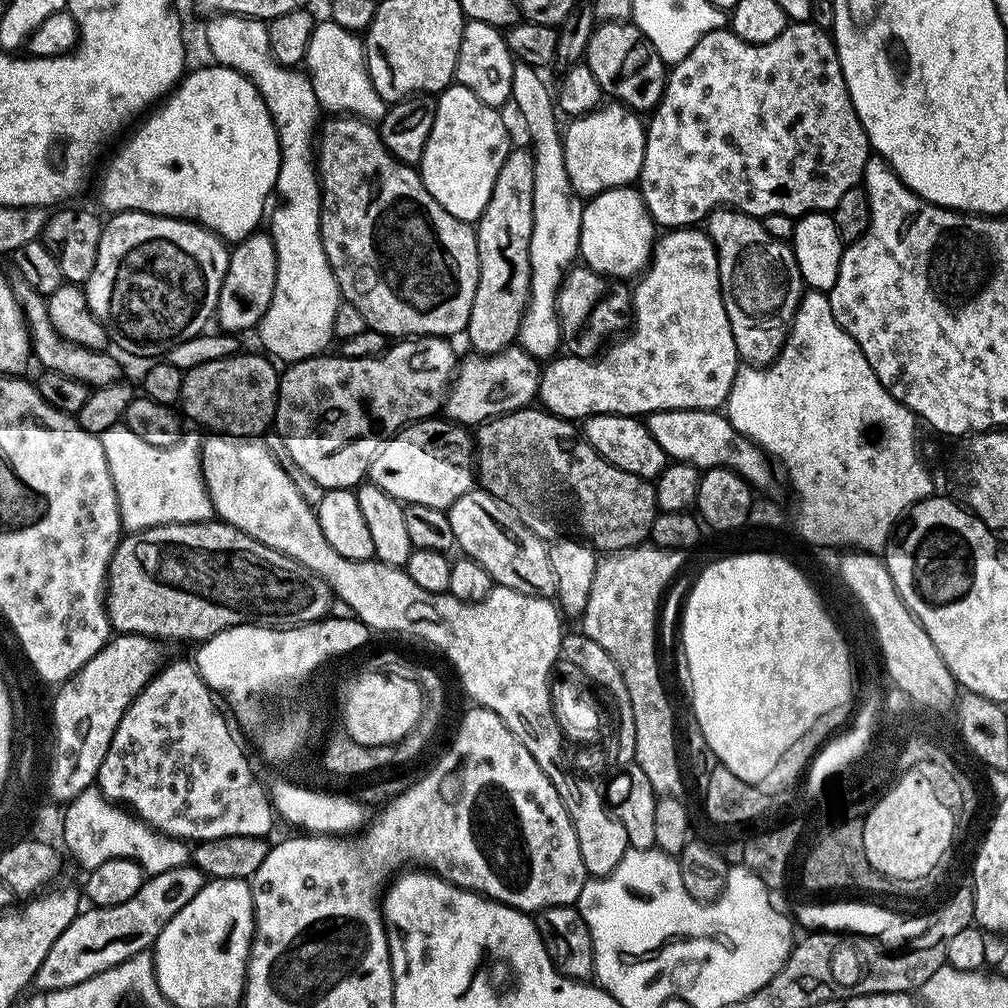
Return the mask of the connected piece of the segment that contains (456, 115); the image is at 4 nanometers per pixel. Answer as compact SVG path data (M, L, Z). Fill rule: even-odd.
M455 82L436 96L434 126L418 171L438 206L454 214L454 218L475 222L486 210L486 202L490 202L494 178L498 178L498 170L502 170L502 162L510 151L508 128L500 115L466 86Z

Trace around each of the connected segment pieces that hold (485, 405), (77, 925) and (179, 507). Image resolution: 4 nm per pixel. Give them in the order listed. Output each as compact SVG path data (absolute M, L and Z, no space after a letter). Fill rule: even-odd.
M513 346L491 354L468 354L459 361L444 397L442 412L454 424L479 426L493 416L529 407L540 390L542 364L525 348Z
M195 866L172 868L165 873L149 875L138 894L119 906L85 907L74 922L62 930L54 946L50 946L50 954L46 954L36 972L35 987L40 987L44 994L57 992L59 988L86 982L92 976L134 958L134 954L149 951L158 934L162 934L166 922L170 922L170 918L174 918L174 914L178 914L178 910L182 910L182 906L186 906L186 902L190 902L205 883L204 873Z
M187 431L174 446L166 448L141 440L119 444L110 439L102 439L102 450L106 450L106 466L110 466L110 478L118 498L120 523L129 533L145 532L163 524L201 524L203 520L213 519L212 503L201 474L201 433Z

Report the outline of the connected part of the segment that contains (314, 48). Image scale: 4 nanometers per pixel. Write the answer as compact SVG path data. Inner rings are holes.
M324 18L313 27L303 63L308 64L306 75L325 113L359 116L369 122L382 119L386 101L374 90L374 82L370 82L368 63L364 61L364 42L357 33L347 32L331 18Z

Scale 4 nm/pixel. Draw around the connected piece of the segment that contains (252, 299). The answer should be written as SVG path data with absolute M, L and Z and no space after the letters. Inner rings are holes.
M257 230L245 240L235 241L228 253L228 273L224 275L222 290L218 294L215 323L220 323L217 325L228 334L241 334L247 328L255 329L274 298L277 274L276 247L267 231Z

